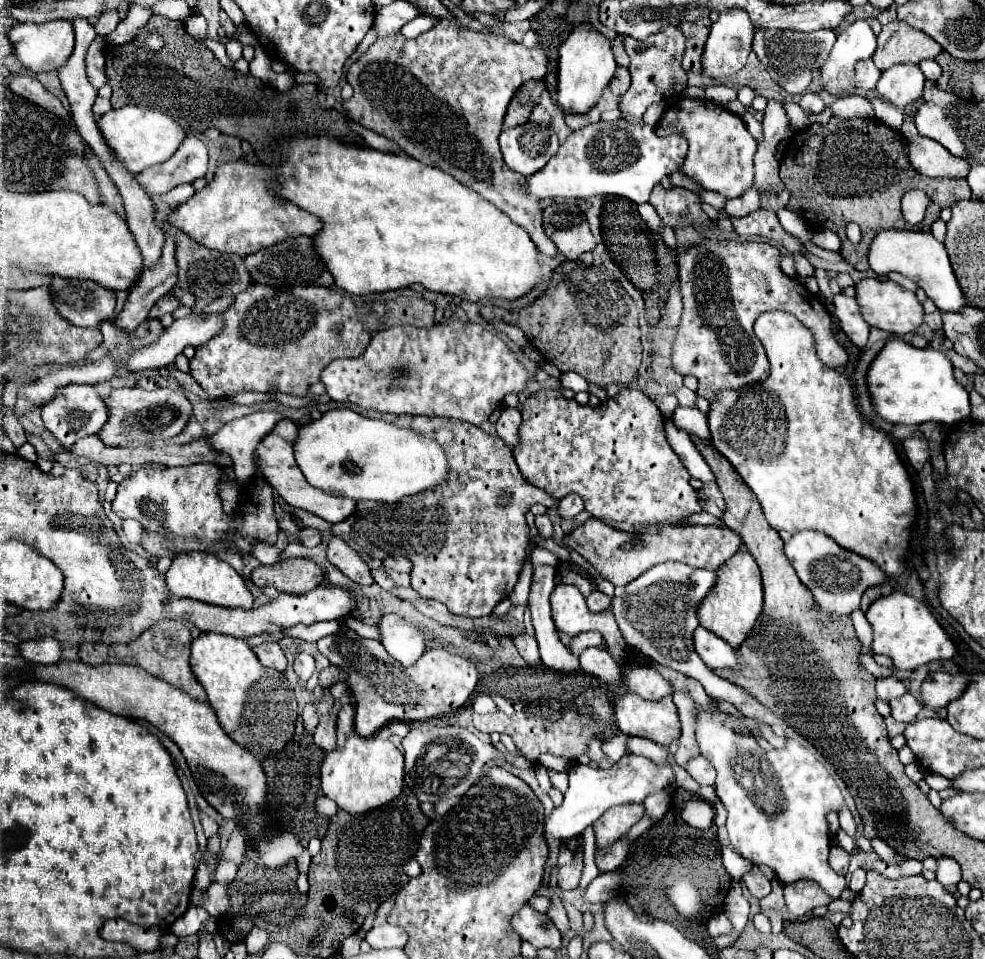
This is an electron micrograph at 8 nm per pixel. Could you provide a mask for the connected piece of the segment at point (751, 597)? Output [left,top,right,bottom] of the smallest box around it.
[699,552,763,648]

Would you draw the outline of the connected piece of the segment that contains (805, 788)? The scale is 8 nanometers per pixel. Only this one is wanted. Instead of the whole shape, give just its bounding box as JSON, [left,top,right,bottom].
[697,702,845,898]

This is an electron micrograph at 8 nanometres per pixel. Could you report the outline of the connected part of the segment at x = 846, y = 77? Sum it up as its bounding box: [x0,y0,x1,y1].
[819,20,877,96]

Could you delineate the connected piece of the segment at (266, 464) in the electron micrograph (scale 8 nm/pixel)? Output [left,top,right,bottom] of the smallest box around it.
[255,420,355,524]

